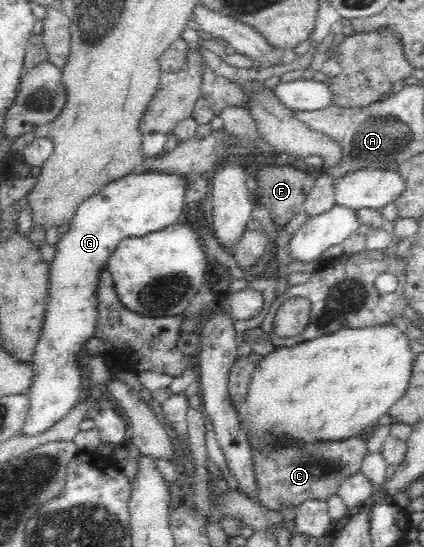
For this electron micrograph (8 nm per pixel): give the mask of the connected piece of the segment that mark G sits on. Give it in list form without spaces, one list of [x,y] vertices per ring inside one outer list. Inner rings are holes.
[[[132,172],[81,203],[69,231],[56,244],[56,254],[49,264],[45,317],[32,357],[33,381],[26,392],[29,413],[20,428],[21,434],[39,436],[51,430],[85,393],[80,388],[83,373],[77,359],[87,339],[94,336],[98,316],[97,285],[102,267],[121,240],[145,236],[183,220],[187,189],[185,176]]]

